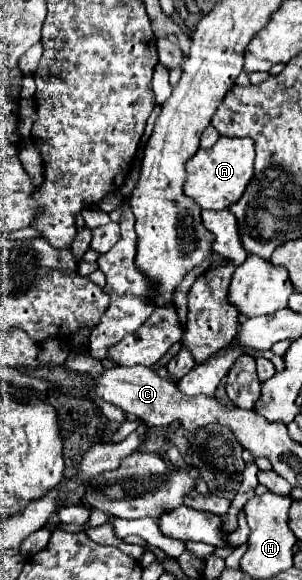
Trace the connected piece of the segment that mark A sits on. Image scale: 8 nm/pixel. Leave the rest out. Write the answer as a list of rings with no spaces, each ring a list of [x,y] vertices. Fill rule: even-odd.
[[[221,136],[213,148],[199,148],[197,154],[187,162],[187,180],[185,194],[193,198],[201,208],[223,210],[235,204],[247,184],[253,178],[253,160],[255,160],[255,142],[251,138],[227,138]]]

